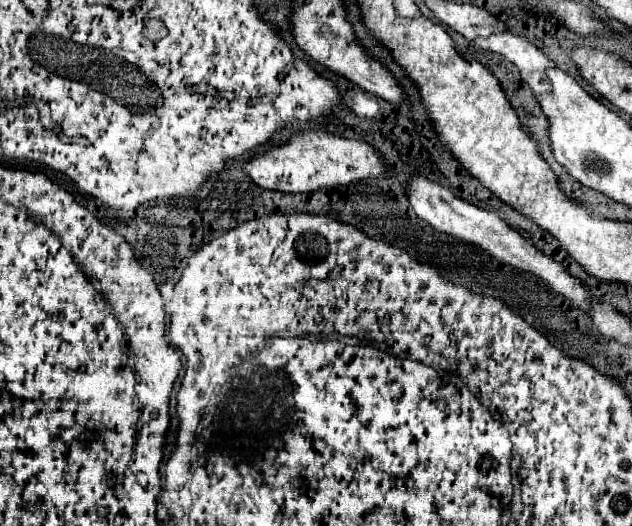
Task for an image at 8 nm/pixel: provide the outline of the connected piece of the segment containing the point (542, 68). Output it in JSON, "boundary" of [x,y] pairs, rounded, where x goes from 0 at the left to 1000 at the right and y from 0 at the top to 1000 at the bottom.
{"boundary":[[[788,63],[775,67],[772,74],[756,70],[750,74],[750,86],[756,93],[782,97],[810,116],[823,131],[826,150],[842,165],[848,181],[861,181],[864,173],[870,173],[870,150],[864,150],[864,135],[880,124],[858,93],[842,86],[832,70],[813,63]]]}

